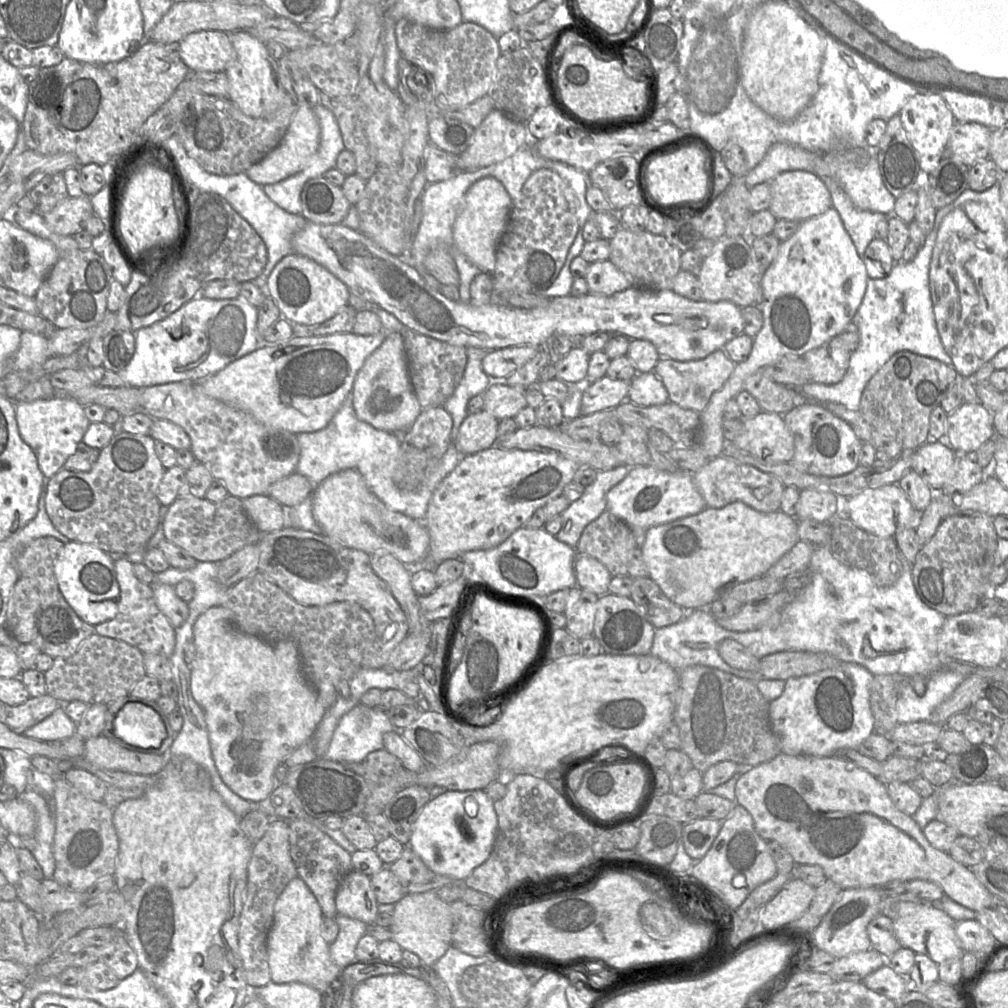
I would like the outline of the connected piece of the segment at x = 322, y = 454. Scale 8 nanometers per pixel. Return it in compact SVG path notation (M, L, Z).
M352 391L326 427L316 432L303 432L295 435L300 446L296 472L307 477L314 486L334 473L356 469L364 478L370 491L388 508L418 521L424 521L434 490L457 466L461 457L451 442L434 468L427 469L427 474L417 489L400 490L393 481L393 474L400 459L402 433L379 430L359 420L352 406Z

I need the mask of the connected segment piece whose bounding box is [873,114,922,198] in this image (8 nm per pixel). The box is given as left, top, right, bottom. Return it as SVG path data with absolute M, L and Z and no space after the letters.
M899 114L887 121L886 132L873 150L883 183L895 198L917 190L922 183L922 172Z

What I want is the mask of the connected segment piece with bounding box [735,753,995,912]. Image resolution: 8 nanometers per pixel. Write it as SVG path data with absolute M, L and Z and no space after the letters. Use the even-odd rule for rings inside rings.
M781 753L768 762L752 768L743 769L743 772L738 778L735 786L735 796L735 804L744 807L749 812L752 816L755 830L762 839L765 841L776 841L781 844L791 854L796 865L808 864L821 866L827 879L831 879L842 889L876 887L893 880L911 881L921 879L931 881L939 885L944 892L944 896L975 912L985 908L995 907L994 896L976 878L971 868L954 860L949 853L940 851L933 847L928 842L922 832L922 829L914 821L913 817L903 813L895 807L888 794L887 785L841 755L817 757L808 755L790 756Z

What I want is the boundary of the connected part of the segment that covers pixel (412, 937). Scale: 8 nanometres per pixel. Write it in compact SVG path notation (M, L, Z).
M435 891L405 894L392 913L390 930L393 938L403 950L418 955L425 966L432 966L452 945L453 916L450 904L440 899Z

